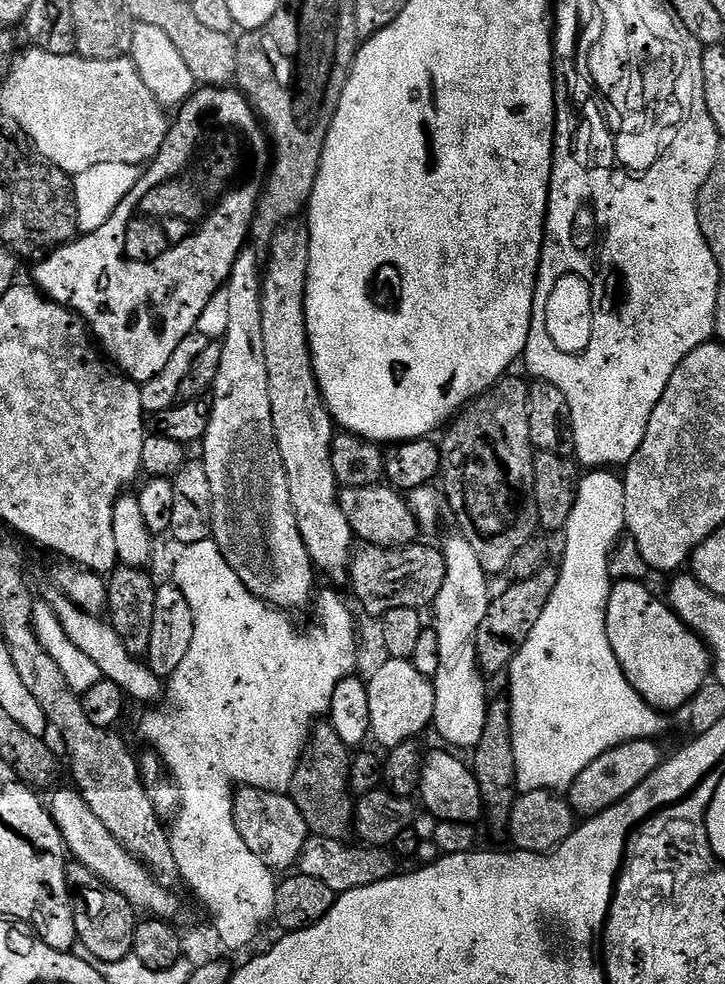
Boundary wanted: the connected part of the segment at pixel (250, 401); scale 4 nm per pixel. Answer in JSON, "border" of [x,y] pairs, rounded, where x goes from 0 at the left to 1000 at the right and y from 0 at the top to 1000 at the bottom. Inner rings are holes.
{"border":[[[346,254],[331,256],[312,290],[317,328],[306,342],[306,372],[301,372],[301,384],[294,388],[290,399],[292,420],[279,448],[279,471],[284,474],[284,486],[290,486],[291,548],[303,556],[317,579],[328,583],[345,604],[366,610],[378,618],[404,620],[419,618],[423,614],[426,617],[432,613],[439,581],[417,551],[417,543],[411,543],[411,530],[400,510],[400,490],[394,490],[394,474],[389,474],[389,461],[378,441],[372,388],[367,380],[367,347],[361,343],[363,298],[360,263],[357,266]]]}

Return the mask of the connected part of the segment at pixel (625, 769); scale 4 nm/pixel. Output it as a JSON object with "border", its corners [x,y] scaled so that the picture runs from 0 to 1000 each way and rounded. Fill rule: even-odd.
{"border":[[[876,752],[836,762],[830,770],[819,770],[819,774],[814,774],[814,778],[797,787],[781,805],[781,812],[796,830],[815,831],[830,827],[841,823],[841,819],[858,815],[858,811],[869,808],[876,801],[886,799],[890,791],[912,778],[913,767],[908,757],[905,752]]]}

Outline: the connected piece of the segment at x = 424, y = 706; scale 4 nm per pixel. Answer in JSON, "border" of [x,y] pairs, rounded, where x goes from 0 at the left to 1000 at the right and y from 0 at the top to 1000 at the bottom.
{"border":[[[531,670],[531,675],[506,692],[510,715],[509,742],[530,762],[548,760],[563,752],[574,752],[597,739],[601,696],[583,687],[568,671]]]}

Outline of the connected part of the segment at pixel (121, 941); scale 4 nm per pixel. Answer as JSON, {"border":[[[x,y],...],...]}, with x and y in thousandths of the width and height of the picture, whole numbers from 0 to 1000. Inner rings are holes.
{"border":[[[103,876],[94,878],[94,901],[102,904],[99,924],[109,962],[124,965],[124,970],[143,980],[156,980],[181,972],[190,938],[190,927],[182,918],[163,909],[163,904],[143,898],[141,892],[135,892],[119,880]]]}

